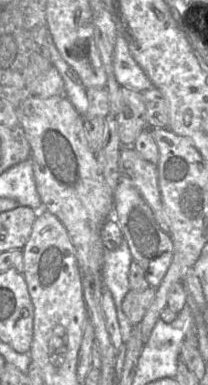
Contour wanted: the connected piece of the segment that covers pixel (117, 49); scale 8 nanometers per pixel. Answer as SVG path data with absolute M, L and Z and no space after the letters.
M118 35L113 49L113 74L121 87L144 92L153 84L130 53L126 38Z

